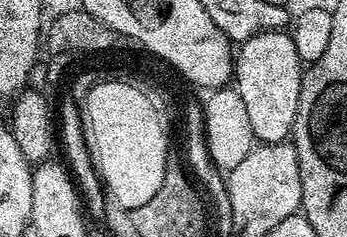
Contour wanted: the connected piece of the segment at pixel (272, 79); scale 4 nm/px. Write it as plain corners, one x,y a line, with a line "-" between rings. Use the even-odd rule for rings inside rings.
286,30
257,33
238,44
233,59
233,87
245,103
252,133
260,144
281,143
292,134
304,70

